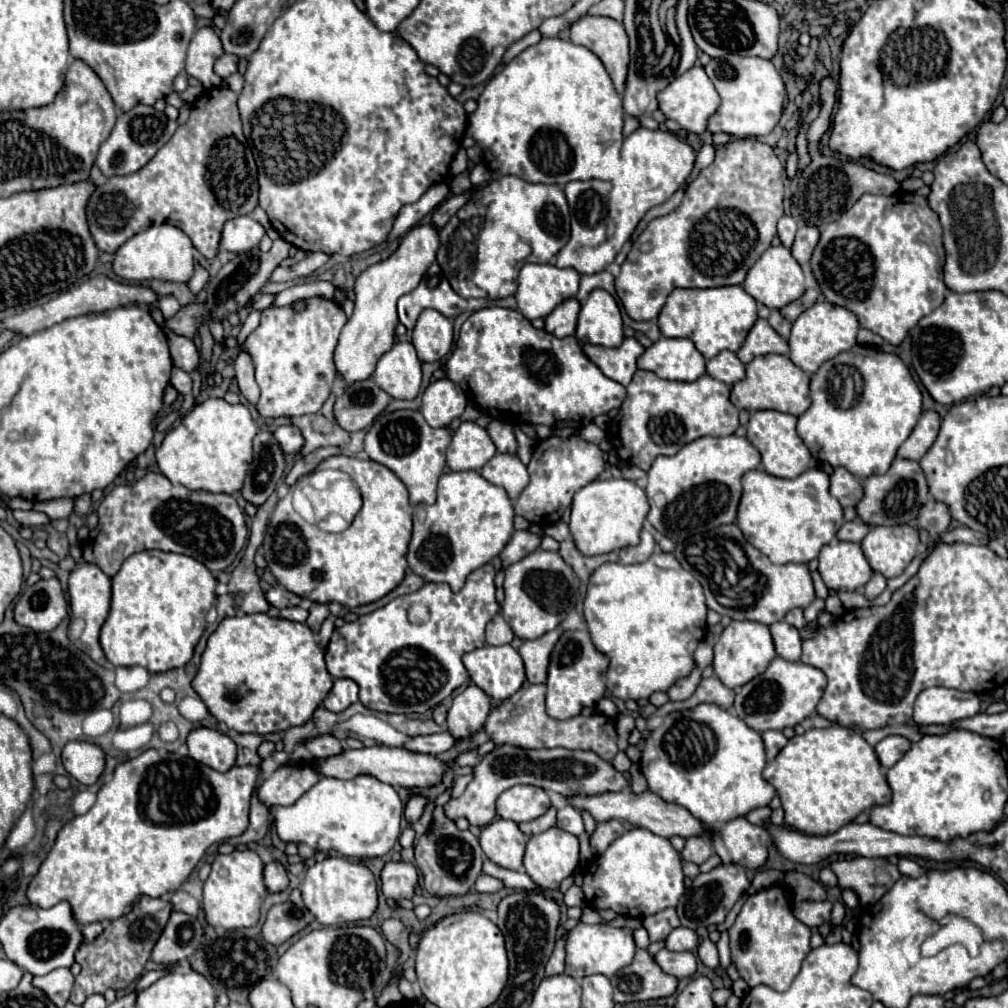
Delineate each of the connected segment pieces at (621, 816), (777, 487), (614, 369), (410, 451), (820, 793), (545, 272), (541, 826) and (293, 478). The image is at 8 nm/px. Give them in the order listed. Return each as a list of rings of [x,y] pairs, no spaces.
[[[621,790],[621,792],[607,792],[607,794],[599,794],[599,796],[575,796],[569,800],[577,810],[587,810],[591,812],[591,816],[597,820],[597,822],[603,822],[603,820],[609,820],[609,818],[615,818],[615,820],[625,820],[625,822],[631,822],[633,826],[641,826],[641,828],[647,828],[651,830],[653,834],[657,836],[663,836],[663,838],[671,838],[675,834],[683,836],[683,838],[689,838],[689,836],[703,836],[703,838],[709,838],[705,836],[705,824],[697,818],[693,818],[693,814],[677,804],[667,804],[663,802],[657,794],[645,790],[641,794],[633,794],[631,790]]]
[[[761,468],[741,478],[743,494],[737,510],[737,526],[745,532],[745,540],[765,552],[775,564],[809,562],[829,544],[843,524],[843,508],[829,492],[829,474],[813,468],[797,478],[775,478]]]
[[[625,338],[617,348],[583,344],[585,356],[611,380],[627,386],[637,370],[635,362],[643,354],[643,346],[635,338]]]
[[[395,410],[381,414],[365,436],[365,452],[371,460],[391,468],[407,486],[413,504],[433,504],[437,480],[445,468],[445,450],[451,442],[447,428],[431,428],[419,410]]]
[[[843,726],[811,728],[803,736],[793,736],[775,760],[765,766],[763,778],[773,784],[781,798],[785,824],[809,836],[837,832],[863,810],[891,800],[891,788],[873,746],[859,732]]]
[[[523,264],[519,270],[519,288],[515,294],[517,300],[517,310],[527,318],[545,318],[557,304],[563,300],[569,300],[577,294],[579,290],[579,272],[573,268],[557,268],[553,264]]]
[[[551,806],[543,816],[535,818],[535,820],[531,820],[531,822],[521,822],[519,828],[521,828],[521,832],[523,832],[525,836],[541,834],[541,832],[545,832],[545,830],[549,830],[549,828],[555,826],[555,814],[557,814],[557,812],[555,812],[555,808]]]
[[[329,446],[329,448],[319,448],[319,450],[311,452],[311,454],[303,456],[301,460],[297,460],[297,462],[295,462],[295,466],[293,466],[293,468],[291,468],[291,472],[287,474],[285,482],[287,482],[289,486],[293,486],[293,484],[297,482],[297,478],[299,478],[299,476],[305,476],[305,474],[313,472],[321,460],[325,460],[325,458],[329,458],[329,456],[337,454],[337,452],[339,452],[339,448]]]

